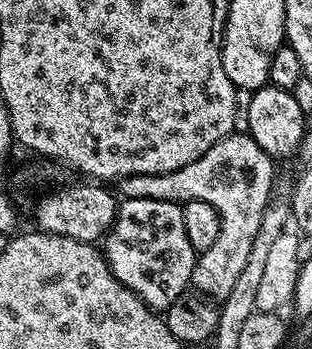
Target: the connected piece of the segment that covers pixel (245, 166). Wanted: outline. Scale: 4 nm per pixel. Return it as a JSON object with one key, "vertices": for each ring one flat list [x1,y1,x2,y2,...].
{"vertices":[[233,133,222,141,210,145,198,161,190,161,190,165,182,165,182,169,174,169,170,173,146,173,145,175,125,175,119,180,119,194,124,199,161,199,171,203,186,204,191,199,206,201,206,205,214,205,220,215,218,241,210,245,210,249,199,252,196,264,192,270,191,286,199,294,213,301,222,301,230,297,230,289,234,289,234,281,242,274,246,261,250,261,250,248,254,246,254,237,258,237,258,229,262,225,262,213,268,207,270,196,274,191,274,174,272,175,274,160,265,153,262,145,254,141,247,133]]}

